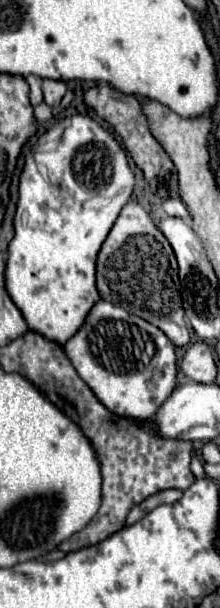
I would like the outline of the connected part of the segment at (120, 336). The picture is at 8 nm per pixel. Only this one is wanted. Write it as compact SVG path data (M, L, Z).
M107 300L93 306L81 330L65 344L65 352L95 396L111 412L125 418L153 418L159 404L177 386L177 356L171 340L147 320Z

